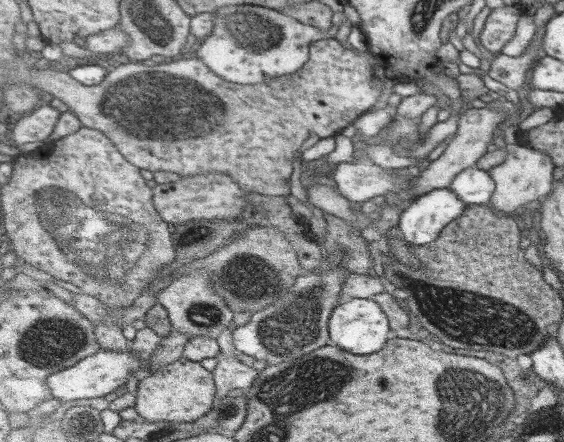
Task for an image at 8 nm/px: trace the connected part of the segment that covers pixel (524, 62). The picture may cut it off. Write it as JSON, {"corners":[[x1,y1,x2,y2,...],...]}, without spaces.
{"corners":[[536,48,522,52,516,57,509,57,503,53,498,53,498,56,489,61,488,76,503,85,520,91,520,88,526,87,526,75,532,71,534,64,538,61]]}

